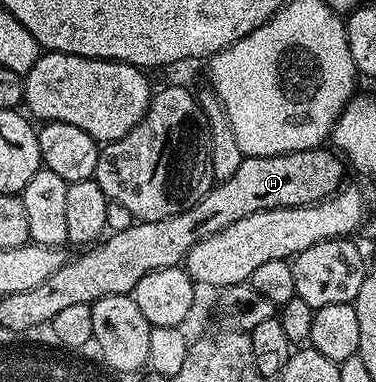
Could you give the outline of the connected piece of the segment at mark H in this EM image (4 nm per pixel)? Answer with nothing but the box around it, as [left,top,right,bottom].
[36,149,346,318]

